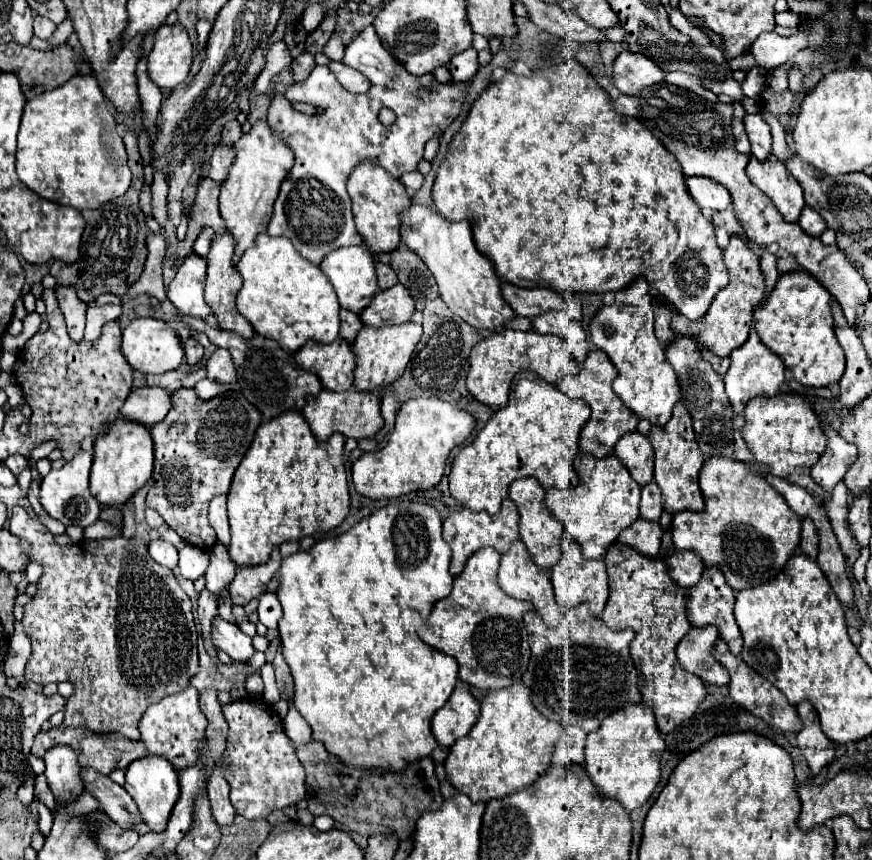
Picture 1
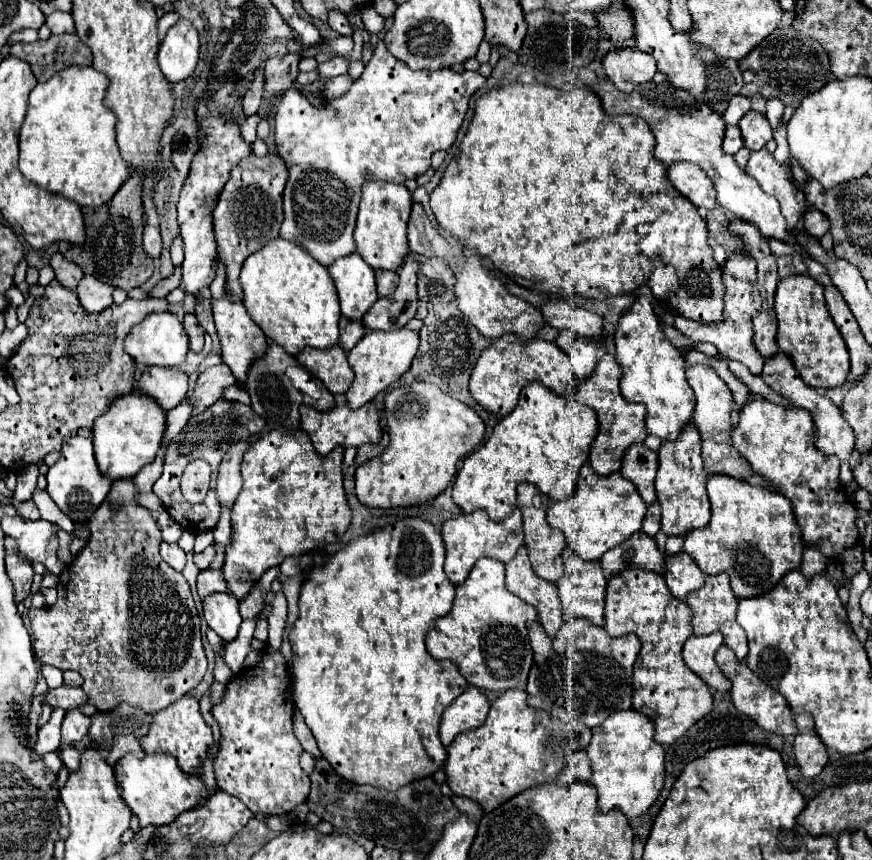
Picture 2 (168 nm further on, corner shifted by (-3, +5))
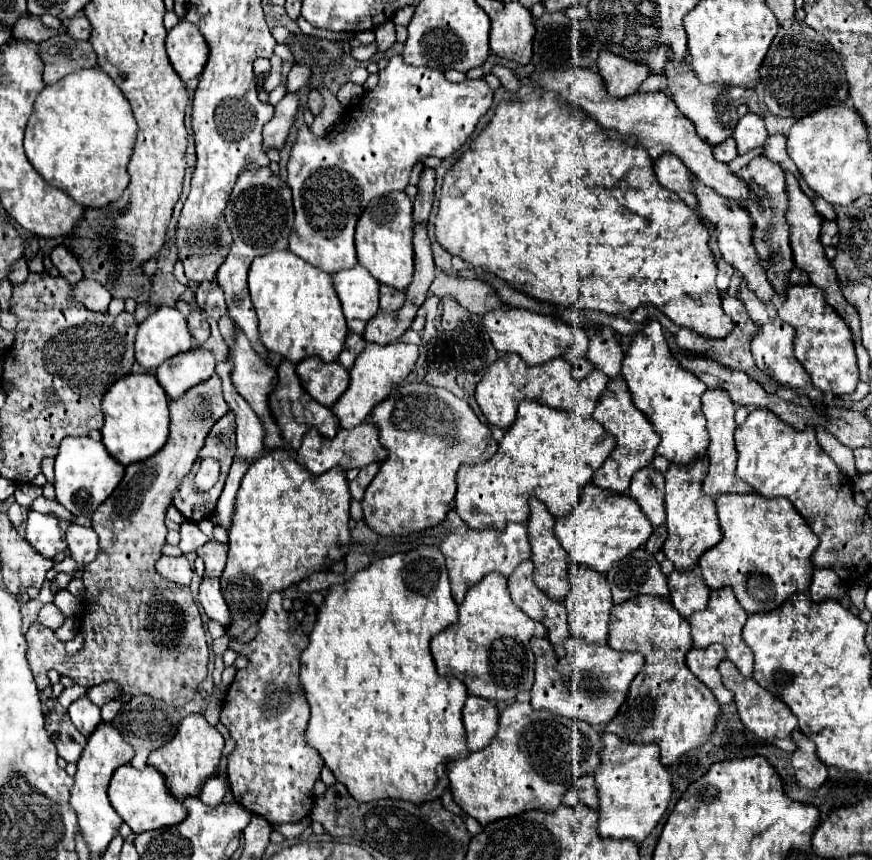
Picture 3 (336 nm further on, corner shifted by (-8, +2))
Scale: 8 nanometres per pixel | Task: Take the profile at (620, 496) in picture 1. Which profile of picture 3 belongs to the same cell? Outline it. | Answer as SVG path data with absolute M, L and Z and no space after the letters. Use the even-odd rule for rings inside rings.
M593 483L585 485L575 511L555 521L555 537L567 551L569 559L601 573L609 571L609 567L629 551L645 545L651 533L653 525L629 495L609 495L609 491L601 491Z

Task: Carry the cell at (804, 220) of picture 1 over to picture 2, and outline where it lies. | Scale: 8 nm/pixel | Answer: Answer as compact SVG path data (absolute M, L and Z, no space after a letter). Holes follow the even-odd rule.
M808 208L806 214L804 214L804 226L806 226L806 232L814 238L822 238L828 230L830 230L830 220L828 216L824 216L820 210L816 208Z

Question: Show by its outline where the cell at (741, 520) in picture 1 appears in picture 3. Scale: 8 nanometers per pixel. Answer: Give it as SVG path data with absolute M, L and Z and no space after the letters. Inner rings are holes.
M757 493L719 495L715 505L723 539L697 563L711 589L731 587L747 613L773 611L795 591L809 589L811 555L819 539L787 499L765 499Z

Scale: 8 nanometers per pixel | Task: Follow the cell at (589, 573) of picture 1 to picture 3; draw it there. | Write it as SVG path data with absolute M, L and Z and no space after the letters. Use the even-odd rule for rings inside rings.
M569 563L569 593L563 599L563 605L567 609L567 622L571 635L581 637L589 643L607 643L609 613L611 613L613 601L611 601L611 589L605 575L589 567L581 567L579 563Z

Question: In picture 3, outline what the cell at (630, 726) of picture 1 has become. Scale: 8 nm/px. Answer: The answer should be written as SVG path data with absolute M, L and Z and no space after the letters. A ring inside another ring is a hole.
M605 731L601 733L601 743L601 763L595 771L595 783L599 791L599 833L603 837L633 839L635 843L641 843L653 831L671 799L669 769L661 763L655 743L625 743L625 739L617 739L617 735L609 735Z

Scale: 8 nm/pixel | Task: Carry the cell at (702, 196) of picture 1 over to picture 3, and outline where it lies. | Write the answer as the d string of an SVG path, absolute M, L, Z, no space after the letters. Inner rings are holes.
M663 153L655 161L655 173L657 173L657 181L665 189L671 189L675 193L679 193L681 189L689 189L689 179L693 179L693 175L685 167L685 163L681 163L681 159L677 159L669 153Z

